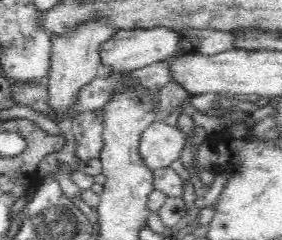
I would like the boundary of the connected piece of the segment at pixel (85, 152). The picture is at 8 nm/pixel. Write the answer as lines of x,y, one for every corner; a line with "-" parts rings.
100,111
85,113
72,123
74,141
77,141
76,156
79,161
100,159
103,147
103,114

